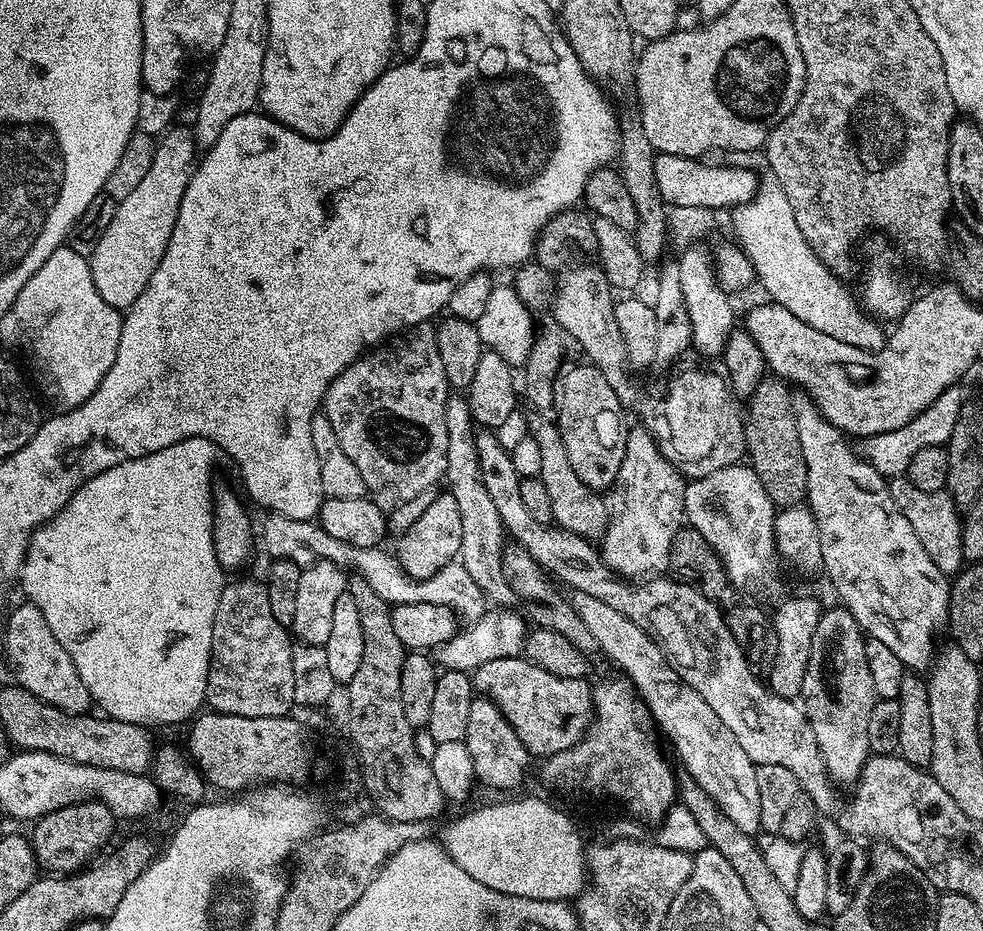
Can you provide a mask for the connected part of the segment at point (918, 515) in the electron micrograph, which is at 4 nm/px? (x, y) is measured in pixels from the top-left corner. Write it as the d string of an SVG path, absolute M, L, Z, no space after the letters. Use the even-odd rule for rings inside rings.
M907 475L891 477L888 480L888 489L898 510L902 510L906 522L914 526L914 534L918 534L918 542L922 542L926 554L930 554L934 566L938 566L938 570L945 574L955 574L965 567L962 550L962 512L947 491L918 490L918 486L914 486L914 482L910 482Z

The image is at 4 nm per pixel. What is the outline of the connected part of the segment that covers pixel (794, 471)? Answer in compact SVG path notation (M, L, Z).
M771 374L754 386L751 396L747 397L748 409L743 409L744 447L747 463L758 474L766 494L770 494L772 503L777 509L788 508L792 504L799 504L807 497L806 486L806 458L802 458L802 442L798 442L798 422L794 422L794 406L792 405L793 389L787 380Z

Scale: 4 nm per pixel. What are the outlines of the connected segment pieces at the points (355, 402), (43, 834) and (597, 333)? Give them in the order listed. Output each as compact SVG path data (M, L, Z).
M431 323L415 324L413 328L405 328L403 332L379 343L375 348L365 351L350 366L346 366L346 370L342 370L342 374L338 374L338 378L334 378L334 382L328 384L328 389L324 395L322 411L324 417L330 422L330 426L334 426L334 434L338 434L338 443L342 446L342 450L346 450L346 454L350 457L350 462L354 462L354 466L358 466L358 474L362 474L362 482L365 489L380 492L385 488L388 492L396 495L397 501L409 500L418 494L435 489L436 483L445 479L444 471L446 470L446 402L450 395L448 387L448 379L446 378L446 370L442 366L442 358L438 355L438 338L436 337L436 329Z
M86 800L46 813L31 825L30 839L36 863L48 874L76 874L89 863L88 859L107 842L118 820L102 801Z
M600 270L570 271L565 271L559 277L554 288L550 313L552 312L551 317L555 323L560 324L562 330L570 330L570 334L578 338L578 346L587 363L606 374L606 382L610 382L610 387L614 389L614 394L618 394L625 409L632 410L637 403L639 423L656 439L658 450L667 460L690 460L704 454L714 442L722 402L725 394L730 391L727 379L721 373L719 376L718 373L707 372L704 368L688 368L677 374L676 381L669 386L665 396L660 392L652 392L640 400L639 386L628 377L630 372L624 358L624 339L618 331L618 322L614 322L616 300L612 285Z

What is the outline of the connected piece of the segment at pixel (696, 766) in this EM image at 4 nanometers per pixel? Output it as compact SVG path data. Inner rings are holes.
M572 592L570 599L578 618L584 624L584 628L590 630L590 638L594 638L597 649L601 653L604 651L620 667L617 669L631 680L659 731L661 733L664 731L668 735L673 750L680 755L680 760L684 763L685 770L688 771L687 775L695 784L702 786L702 790L706 790L706 794L710 794L712 801L720 807L720 812L726 814L726 818L730 818L730 822L734 822L734 826L738 830L742 830L747 836L755 837L761 831L758 818L756 764L750 762L750 758L746 758L746 750L742 750L742 746L738 746L738 742L734 742L734 734L730 734L729 728L722 723L722 718L718 718L718 714L714 714L714 710L710 710L706 698L702 698L702 694L698 694L698 690L694 690L694 686L690 686L686 682L682 682L682 678L678 678L678 674L670 666L666 654L662 654L662 650L648 637L646 630L634 626L634 622L630 622L630 618L626 618L626 614L614 610L614 606L606 606L606 602L601 602L599 598L590 598L590 594Z

